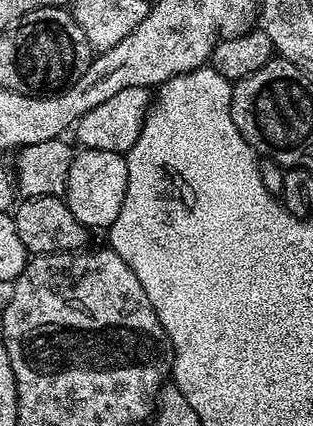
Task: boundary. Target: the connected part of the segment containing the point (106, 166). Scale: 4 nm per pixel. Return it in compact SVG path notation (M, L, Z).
M79 150L72 161L72 169L68 169L68 185L64 196L66 204L72 209L76 221L83 223L87 229L102 227L108 229L116 221L120 213L120 205L124 205L124 193L128 189L128 165L125 154L116 151Z

